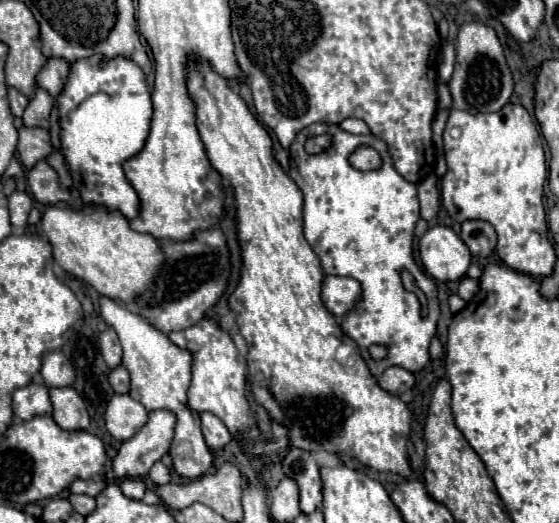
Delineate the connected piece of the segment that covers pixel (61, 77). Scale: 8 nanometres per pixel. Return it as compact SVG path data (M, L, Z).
M51 58L51 60L47 60L45 68L39 72L37 84L43 90L47 90L51 96L57 98L65 86L65 82L67 82L67 74L69 74L69 64L65 60Z

